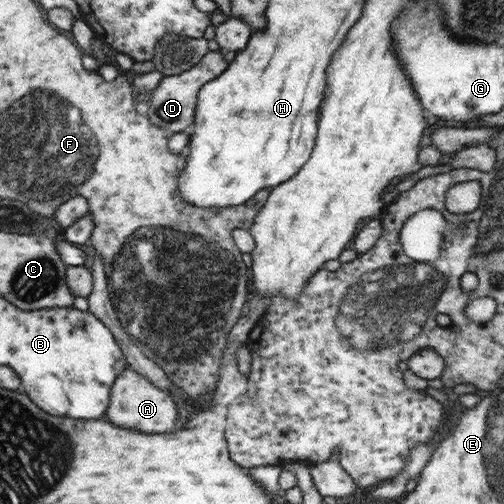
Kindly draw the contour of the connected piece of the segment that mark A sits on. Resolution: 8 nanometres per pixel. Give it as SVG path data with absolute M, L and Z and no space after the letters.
M125 366L123 378L119 378L119 382L113 384L104 420L114 423L115 426L137 431L137 433L153 435L171 432L175 418L177 418L177 412L175 412L171 394L167 390L159 390L157 386L153 386L143 378L143 375L139 375Z

